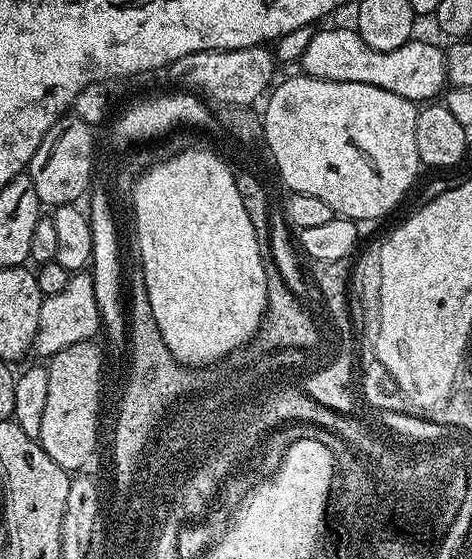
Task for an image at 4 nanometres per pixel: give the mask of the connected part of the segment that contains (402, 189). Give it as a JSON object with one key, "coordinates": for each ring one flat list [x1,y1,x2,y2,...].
{"coordinates":[[307,75,299,76,286,78,280,86,277,84,267,94,266,100,263,102,263,105,265,104,264,111,262,110,264,141,272,152,273,163,283,188,286,187,285,190,293,193,318,195,318,199,323,199,331,207,335,216,348,217,357,223,376,221,379,217,386,216,407,195,408,188,415,183,416,176,422,172,420,156,418,155,418,139,415,137,413,106,404,102,401,97,395,97,390,91,382,91,382,87,370,87,370,83,342,83,341,81,327,81]]}

